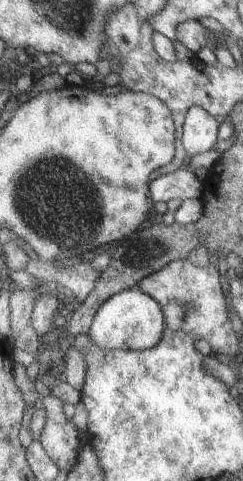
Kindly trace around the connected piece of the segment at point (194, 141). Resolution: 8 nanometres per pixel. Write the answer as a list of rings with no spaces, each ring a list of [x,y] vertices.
[[[192,106],[187,111],[181,136],[187,154],[193,156],[213,149],[218,142],[218,125],[204,108]]]

